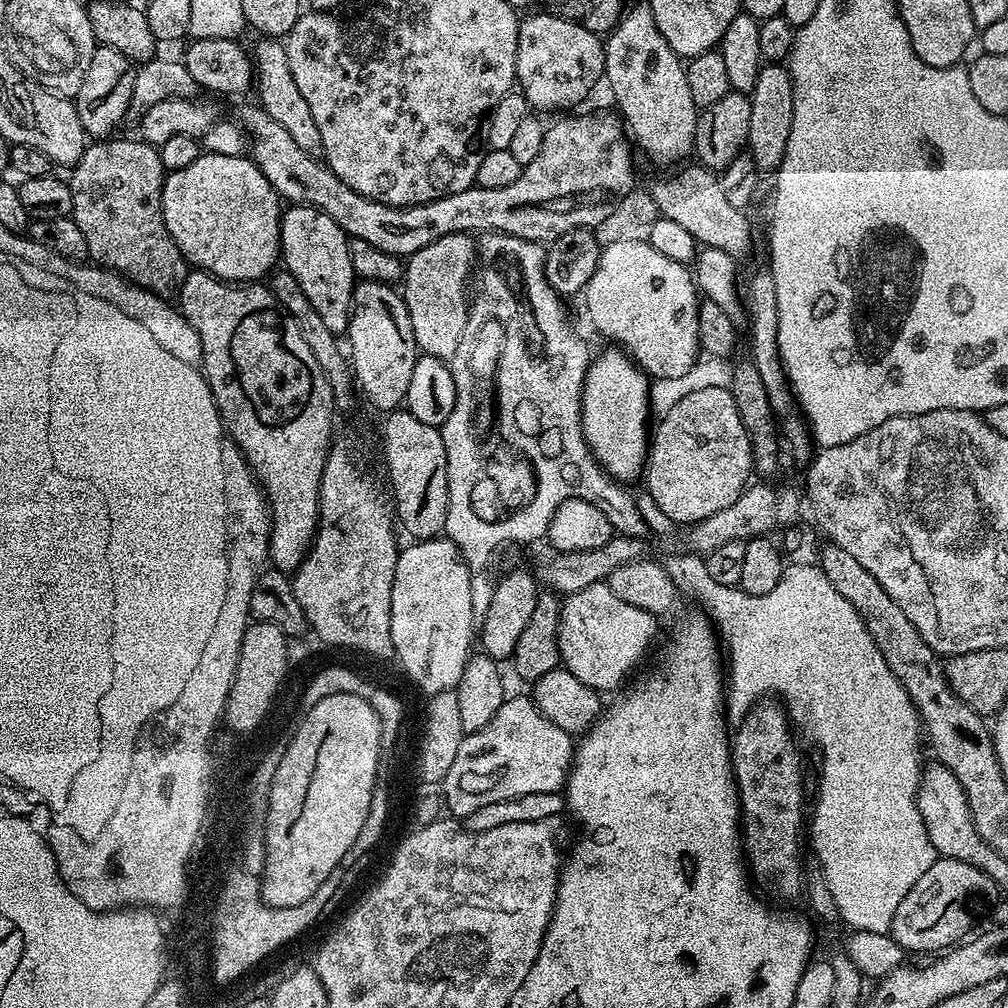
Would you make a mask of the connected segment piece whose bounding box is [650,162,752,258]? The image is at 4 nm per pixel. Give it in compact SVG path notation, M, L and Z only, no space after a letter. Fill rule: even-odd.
M699 162L684 167L676 170L681 172L676 172L673 176L658 179L650 188L657 211L665 219L683 226L696 239L697 245L726 250L726 254L743 258L752 248L748 241L752 236L752 224L747 216L749 213L743 208L730 206L729 200L722 195L719 175L713 169L706 168Z

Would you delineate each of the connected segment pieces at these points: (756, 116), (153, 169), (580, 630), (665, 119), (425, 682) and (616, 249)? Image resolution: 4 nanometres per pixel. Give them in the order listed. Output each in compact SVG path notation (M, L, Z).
M765 63L758 74L758 82L754 82L754 90L750 93L750 130L746 145L747 155L754 158L761 173L775 173L783 162L786 142L790 142L790 122L794 122L792 75L783 63Z
M104 138L85 147L82 158L71 169L72 214L86 238L88 260L117 272L161 298L172 298L188 277L190 265L178 250L162 218L162 186L165 171L157 145L143 138Z
M607 582L586 586L584 590L564 596L560 605L560 664L574 674L578 682L586 682L586 686L594 691L615 693L629 683L632 667L643 662L656 636L656 624L657 617L651 612L638 610L638 606L630 606L630 602L622 602Z
M640 2L631 8L632 5L621 15L616 27L607 33L604 40L604 80L612 87L612 96L620 107L619 115L631 139L644 147L644 152L650 159L657 160L660 164L679 165L693 155L696 147L698 109L694 98L690 98L690 82L686 82L688 70L681 57L674 50L670 50L666 38L662 38L647 3Z
M416 540L409 548L399 549L390 598L390 634L396 647L395 659L400 659L405 674L425 694L451 692L460 683L462 670L466 670L466 662L474 648L474 633L470 614L470 574L453 540Z
M647 239L605 243L582 299L593 326L606 339L613 340L612 344L653 381L682 379L702 356L698 330L698 310L702 300L693 273L689 265L674 262L674 258L666 258L666 254L654 250Z

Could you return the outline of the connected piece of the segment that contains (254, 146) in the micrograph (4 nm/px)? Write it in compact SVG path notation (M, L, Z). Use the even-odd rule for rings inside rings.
M261 106L242 109L238 120L250 141L250 159L260 167L277 196L292 204L307 204L310 208L322 210L322 214L330 214L330 218L334 218L334 222L338 222L341 230L353 240L370 242L370 246L386 254L407 258L422 250L422 246L430 246L430 242L455 232L498 232L494 234L503 234L513 241L551 242L562 234L576 231L577 228L595 229L610 217L610 214L614 214L620 200L634 191L635 184L632 183L636 180L635 174L632 173L633 145L626 135L625 125L619 115L611 116L608 112L602 113L601 116L572 115L576 114L565 115L568 116L565 120L558 121L553 128L551 125L545 131L542 150L538 150L534 162L521 167L518 182L510 182L510 186L502 186L498 190L473 186L458 194L450 194L434 202L409 208L395 208L389 204L374 202L358 194L358 190L350 190L350 186L346 186L346 182L342 182L342 178L338 178L338 174L334 174L334 170L330 170L323 159L303 151L290 138L289 131L281 123L274 122Z

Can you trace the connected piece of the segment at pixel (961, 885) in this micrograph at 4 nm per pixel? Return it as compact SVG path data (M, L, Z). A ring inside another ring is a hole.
M938 858L914 886L910 894L902 898L898 910L894 910L894 922L890 929L892 941L903 948L905 953L936 952L947 950L963 941L971 926L968 917L968 895L984 892L990 888L988 875L982 870L954 858ZM940 948L940 949L939 949Z

